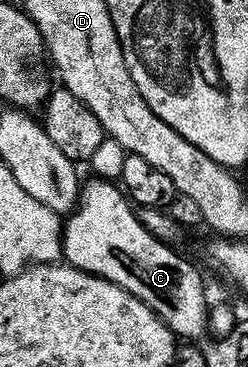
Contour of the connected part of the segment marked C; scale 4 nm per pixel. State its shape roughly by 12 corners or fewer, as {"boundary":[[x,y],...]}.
{"boundary":[[91,177],[62,258],[132,292],[182,340],[208,326],[202,274]]}

